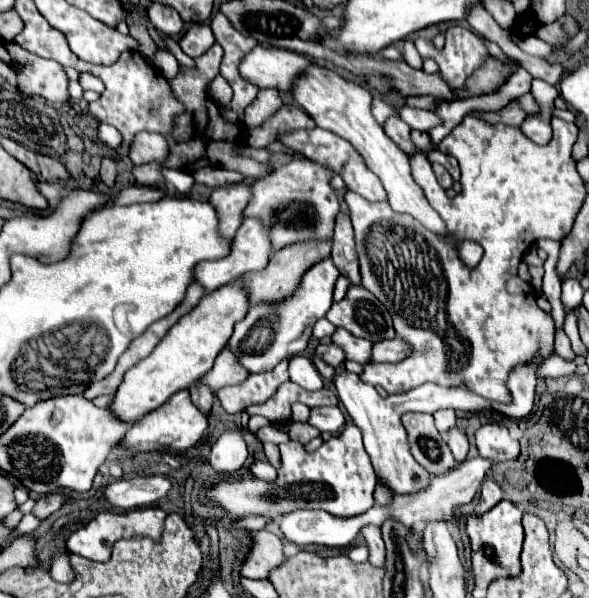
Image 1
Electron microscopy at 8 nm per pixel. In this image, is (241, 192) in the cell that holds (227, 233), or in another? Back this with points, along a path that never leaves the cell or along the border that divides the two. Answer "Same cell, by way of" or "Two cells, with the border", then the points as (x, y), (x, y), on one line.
Same cell, by way of (224, 205)

